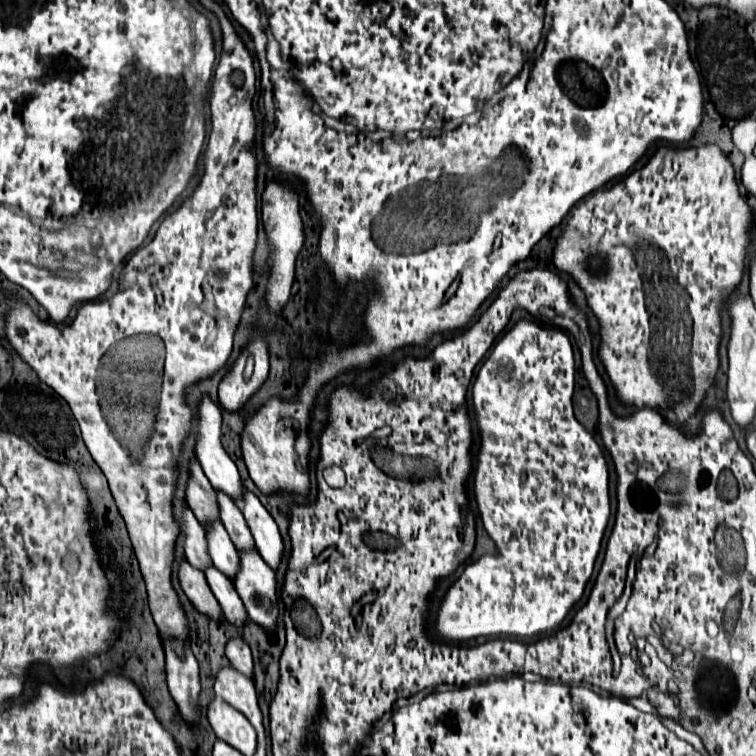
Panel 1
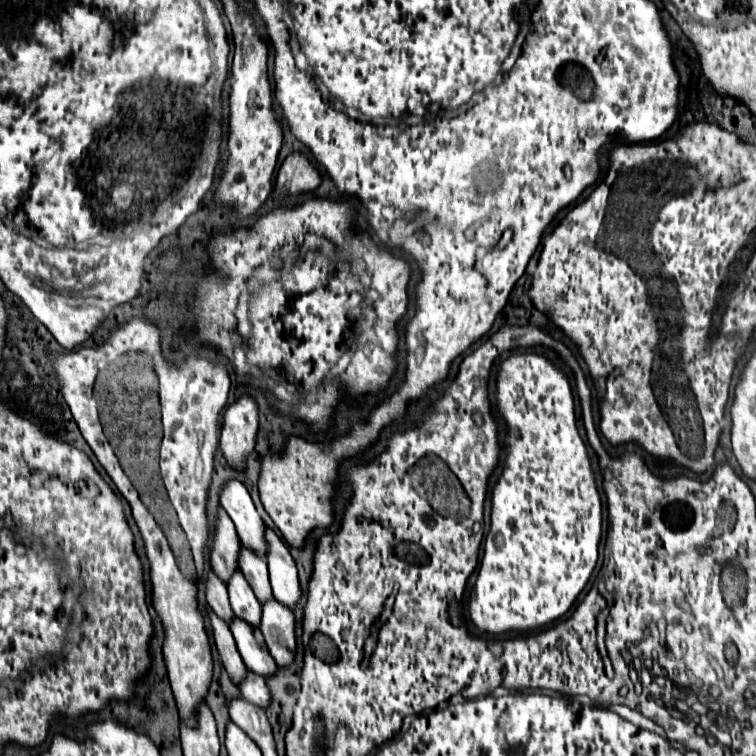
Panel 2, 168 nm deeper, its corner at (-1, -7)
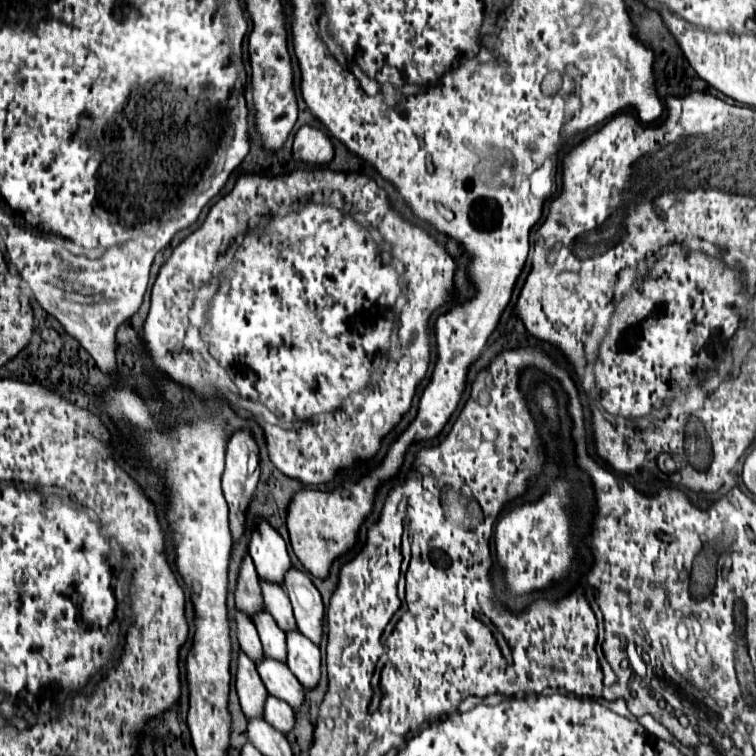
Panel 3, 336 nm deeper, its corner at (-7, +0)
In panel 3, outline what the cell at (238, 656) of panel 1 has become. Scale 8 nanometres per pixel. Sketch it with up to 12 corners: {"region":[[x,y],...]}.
{"region":[[268,695],[264,719],[282,733],[294,727],[294,709]]}

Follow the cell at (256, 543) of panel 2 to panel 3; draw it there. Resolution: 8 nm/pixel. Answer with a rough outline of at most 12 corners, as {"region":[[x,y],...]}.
{"region":[[268,521],[252,525],[248,551],[260,577],[282,583],[290,557]]}

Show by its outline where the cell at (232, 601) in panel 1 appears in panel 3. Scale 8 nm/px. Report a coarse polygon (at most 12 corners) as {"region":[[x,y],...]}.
{"region":[[262,655],[256,669],[270,695],[292,709],[304,687],[286,663]]}

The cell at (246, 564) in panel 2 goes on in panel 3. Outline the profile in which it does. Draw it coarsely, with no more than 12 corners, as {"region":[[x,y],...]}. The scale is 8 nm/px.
{"region":[[260,577],[264,605],[284,631],[294,629],[282,585]]}

